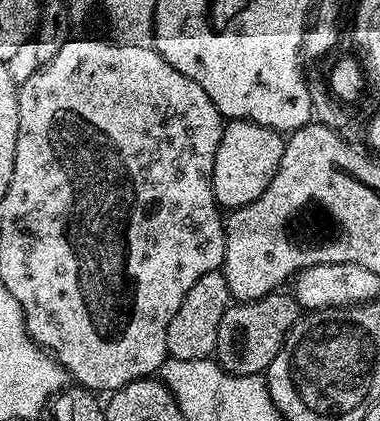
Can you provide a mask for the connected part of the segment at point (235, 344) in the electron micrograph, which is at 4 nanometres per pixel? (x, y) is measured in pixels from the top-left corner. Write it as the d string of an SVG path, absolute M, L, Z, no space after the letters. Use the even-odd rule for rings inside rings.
M287 291L267 293L255 301L232 304L221 319L214 356L226 373L263 375L277 359L287 333L301 319L301 306Z

